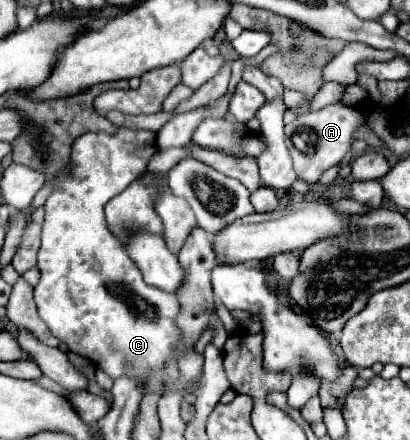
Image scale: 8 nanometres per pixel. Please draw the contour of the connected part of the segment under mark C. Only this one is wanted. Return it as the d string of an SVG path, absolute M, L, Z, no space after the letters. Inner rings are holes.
M120 127L114 135L108 133L86 133L78 137L72 145L72 173L64 181L60 181L54 189L54 193L48 197L44 209L46 219L42 227L42 247L38 253L38 269L42 271L42 279L34 289L34 301L38 305L40 317L50 327L52 335L68 345L68 351L90 359L100 371L104 371L112 379L130 377L136 381L144 393L168 393L168 391L182 391L182 393L194 393L196 383L202 377L202 365L204 355L196 353L192 347L180 347L182 331L176 323L176 317L180 313L180 303L176 295L164 293L160 289L154 289L142 281L142 273L136 267L136 263L128 257L124 245L116 241L106 225L104 219L104 205L118 193L122 193L136 177L140 177L146 171L146 165L150 157L156 153L156 133L154 131L132 131L126 127ZM114 293L126 293L140 297L144 307L132 305L132 301L114 299L120 295ZM170 359L176 359L180 377L172 383L164 383L164 367Z

